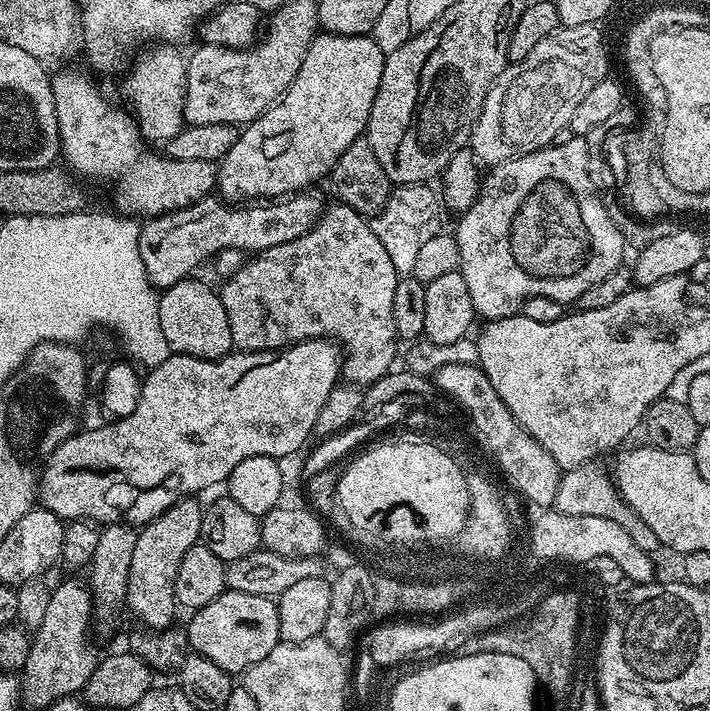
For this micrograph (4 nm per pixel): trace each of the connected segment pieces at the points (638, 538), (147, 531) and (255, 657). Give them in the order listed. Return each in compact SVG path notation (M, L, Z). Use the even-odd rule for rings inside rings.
M600 462L567 469L558 482L558 494L554 508L562 514L610 518L610 522L618 522L618 526L622 526L622 530L626 530L626 534L630 534L630 538L634 538L634 542L638 542L642 550L650 554L661 551L662 546L658 542L658 534L654 534L654 530L650 530L650 526L646 526L646 522L642 522L642 518L634 514L631 506L620 497L620 490L616 487L615 479L610 475L609 469L607 472Z
M196 498L180 500L136 533L134 554L130 561L126 608L140 619L139 623L145 628L173 627L175 620L172 619L178 613L174 594L178 565L182 563L182 554L186 554L186 550L190 550L190 546L200 540L204 508L198 501Z
M226 590L218 598L214 598L214 602L195 609L191 616L192 621L186 624L189 649L195 655L210 658L210 662L215 662L217 666L222 666L222 670L233 674L247 672L250 666L262 662L262 658L266 658L266 654L270 654L270 650L274 650L274 646L281 643L276 600L270 596L242 594L241 592L229 592Z

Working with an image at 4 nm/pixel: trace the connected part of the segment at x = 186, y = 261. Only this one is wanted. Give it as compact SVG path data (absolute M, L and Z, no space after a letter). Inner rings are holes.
M301 190L278 201L263 202L229 202L212 194L203 196L201 200L190 206L173 212L163 212L161 216L154 216L143 221L138 250L142 254L144 274L152 283L153 288L157 290L169 288L180 280L189 279L195 273L192 271L203 260L211 261L217 252L227 248L236 248L242 254L255 254L263 249L269 249L270 246L278 246L283 242L290 242L294 238L301 237L317 223L323 209L324 201L322 202L318 195L312 193L312 190Z

